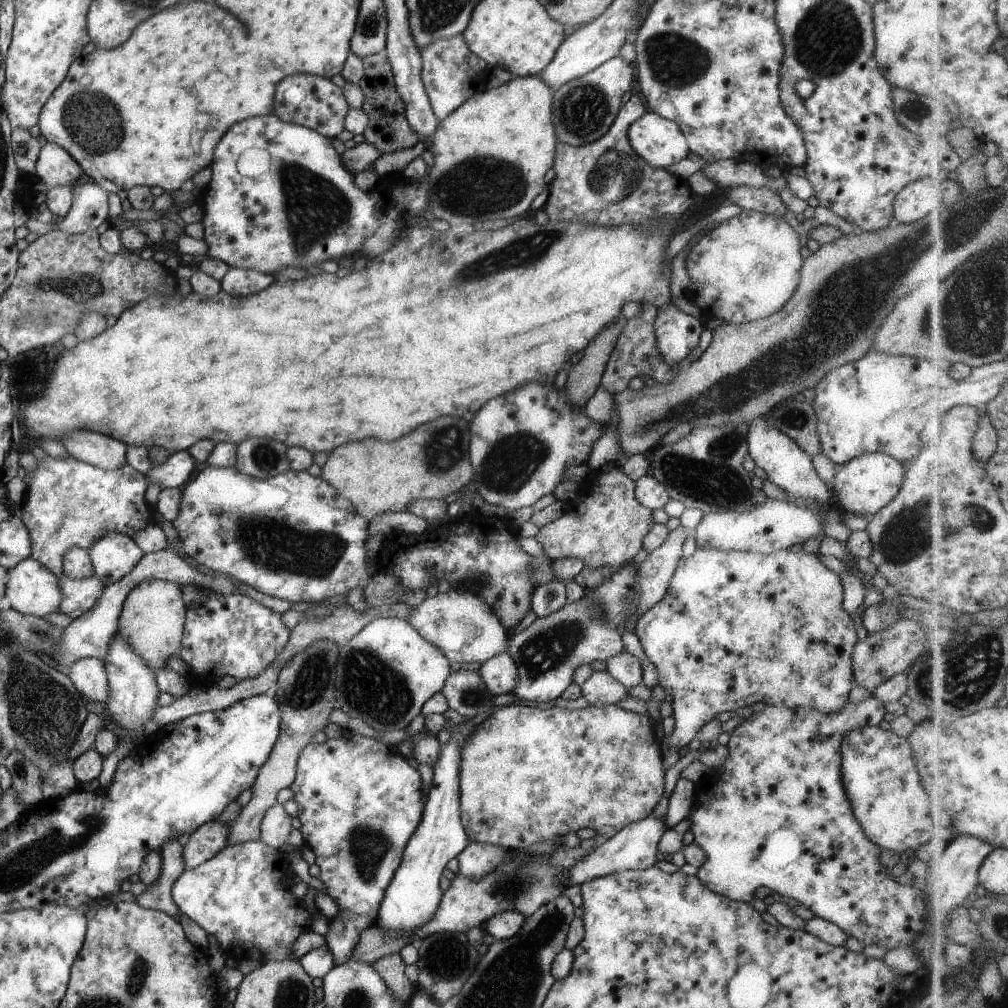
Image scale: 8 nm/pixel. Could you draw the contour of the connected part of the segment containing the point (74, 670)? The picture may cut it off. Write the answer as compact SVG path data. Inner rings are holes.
M93 657L80 658L69 666L66 674L86 701L105 704L108 699L108 684L101 659Z

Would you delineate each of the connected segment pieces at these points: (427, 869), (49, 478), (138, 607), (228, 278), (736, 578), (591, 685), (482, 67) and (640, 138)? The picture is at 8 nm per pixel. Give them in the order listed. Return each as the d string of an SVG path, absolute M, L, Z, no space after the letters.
M459 726L459 731L452 734L451 740L440 746L438 757L432 766L431 787L421 820L406 842L399 866L387 883L376 910L373 924L381 931L408 935L426 924L437 910L442 895L439 889L441 870L469 842L459 812L459 745L474 728Z
M46 454L33 470L33 475L23 478L26 484L23 502L14 510L28 528L32 552L30 557L49 569L56 577L63 575L62 556L67 549L80 548L87 552L105 533L121 533L131 537L152 524L152 507L144 501L147 477L125 464L115 470L103 470L82 463L73 457L56 459Z
M161 579L141 581L124 598L116 628L120 637L143 659L154 676L161 668L168 668L167 658L179 650L185 611L180 586Z
M229 267L220 280L220 287L223 292L231 296L247 296L247 294L255 294L263 290L273 280L271 276L259 274L255 270Z
M696 546L691 556L687 558L680 556L676 560L675 570L669 579L665 594L639 616L633 626L633 632L647 660L654 664L657 670L657 685L661 685L666 694L670 696L671 717L674 719L673 730L670 738L667 740L663 738L661 744L677 747L678 750L688 744L703 724L707 724L715 714L726 710L735 711L743 706L765 703L778 707L792 709L807 707L818 710L820 713L834 713L848 702L847 695L853 681L851 653L853 645L858 640L855 638L853 619L842 607L840 578L823 566L816 553L806 553L803 550L792 552L787 548L761 554L753 551L722 551Z
M606 670L593 671L580 686L580 696L589 705L604 707L615 705L628 696L628 687L615 680Z
M461 33L442 39L435 39L427 46L420 48L420 77L430 100L431 110L435 118L443 120L472 94L477 92L477 85L486 82L491 68L482 58L469 50Z
M645 111L630 122L626 137L631 148L656 169L667 168L686 158L690 152L675 122L653 111Z

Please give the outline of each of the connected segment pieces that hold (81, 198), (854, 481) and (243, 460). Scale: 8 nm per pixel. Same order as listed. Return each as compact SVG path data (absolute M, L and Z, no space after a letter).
M96 183L75 185L72 188L72 203L64 217L54 220L54 228L61 232L78 235L95 231L108 218L106 192Z
M865 453L852 458L839 466L829 484L837 498L837 510L856 515L875 514L876 510L885 506L898 493L905 471L898 460L883 453Z
M247 438L236 446L234 467L259 479L271 478L289 470L285 446L271 438Z

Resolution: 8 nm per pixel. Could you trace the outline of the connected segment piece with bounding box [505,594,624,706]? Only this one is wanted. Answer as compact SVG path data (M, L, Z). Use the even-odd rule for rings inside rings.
M586 594L573 602L567 601L559 610L547 616L535 617L525 630L513 634L506 646L505 652L513 659L518 674L516 685L509 693L536 706L549 705L572 681L572 674L577 666L593 660L606 661L623 651L620 634L621 631L600 618L600 610L586 598Z

